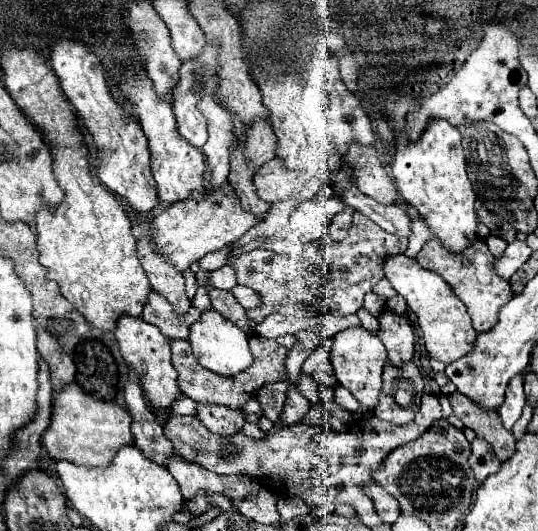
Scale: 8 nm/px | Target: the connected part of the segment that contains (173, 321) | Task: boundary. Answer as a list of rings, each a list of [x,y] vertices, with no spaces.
[[[151,290],[141,316],[145,318],[145,322],[151,322],[157,328],[161,328],[161,332],[167,338],[187,338],[187,330],[191,324],[199,320],[199,314],[201,310],[197,310],[195,306],[191,306],[187,314],[177,314],[173,306],[165,302],[165,298],[157,296],[155,290]]]

